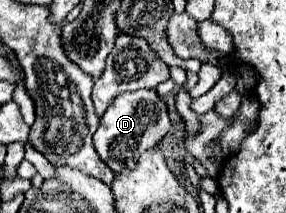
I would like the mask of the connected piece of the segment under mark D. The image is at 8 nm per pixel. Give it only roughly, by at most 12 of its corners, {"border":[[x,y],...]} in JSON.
{"border":[[151,89],[117,95],[93,143],[111,171],[135,169],[169,131]]}

